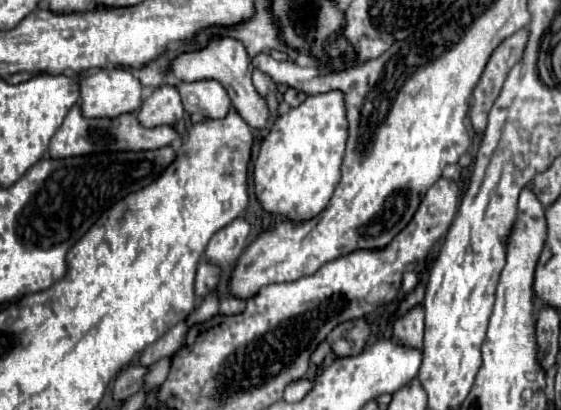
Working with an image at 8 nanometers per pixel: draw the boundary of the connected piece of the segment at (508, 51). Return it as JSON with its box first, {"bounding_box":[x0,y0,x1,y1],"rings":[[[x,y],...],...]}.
{"bounding_box":[469,29,529,137],"rings":[[[519,29],[511,37],[507,37],[489,57],[485,71],[473,91],[473,99],[469,105],[469,119],[473,125],[473,131],[483,137],[485,123],[489,117],[489,111],[501,93],[501,87],[511,71],[513,65],[521,61],[521,55],[525,51],[525,43],[529,39],[529,29]]]}

